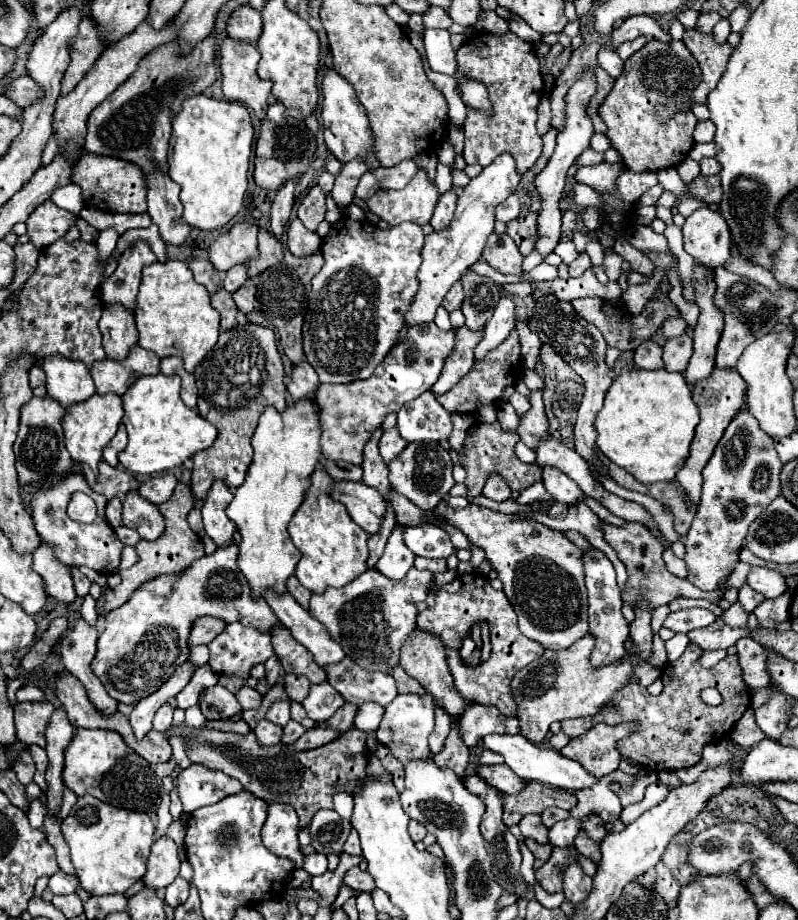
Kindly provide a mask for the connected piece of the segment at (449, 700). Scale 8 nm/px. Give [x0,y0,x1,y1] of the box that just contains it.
[400,632,472,718]

